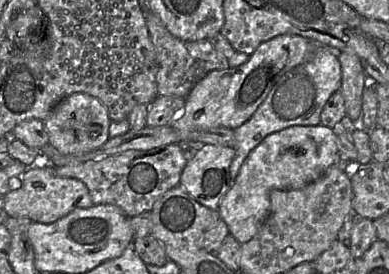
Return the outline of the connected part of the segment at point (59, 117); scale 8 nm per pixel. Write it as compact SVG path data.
M74 93L61 100L44 120L49 143L63 154L91 152L108 141L111 119L106 106L96 97Z

